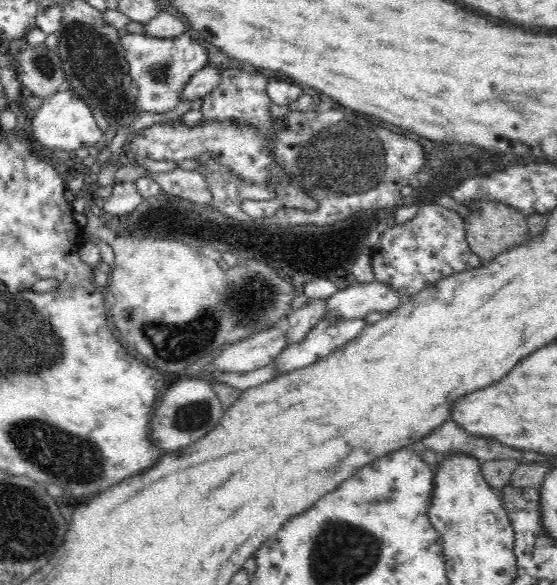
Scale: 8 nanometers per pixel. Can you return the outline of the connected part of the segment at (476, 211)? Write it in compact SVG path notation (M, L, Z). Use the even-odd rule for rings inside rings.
M473 200L469 206L469 217L465 220L465 233L471 251L483 261L491 261L497 254L510 247L523 244L532 236L529 233L527 217L519 210L494 201Z

